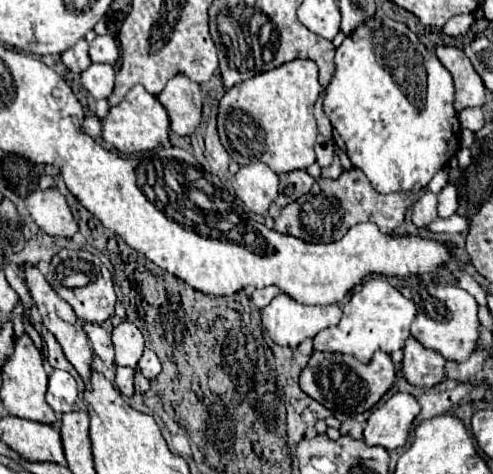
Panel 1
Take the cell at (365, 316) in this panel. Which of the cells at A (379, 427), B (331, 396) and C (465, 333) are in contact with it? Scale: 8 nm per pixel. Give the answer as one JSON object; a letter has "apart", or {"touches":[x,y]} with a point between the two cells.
{"A":"apart","B":{"touches":[354,356]},"C":{"touches":[415,317]}}

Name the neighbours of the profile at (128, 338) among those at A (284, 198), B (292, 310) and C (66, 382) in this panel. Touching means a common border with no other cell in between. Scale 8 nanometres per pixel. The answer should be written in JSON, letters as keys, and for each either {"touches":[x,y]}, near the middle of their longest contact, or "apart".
{"A":"apart","B":"apart","C":"apart"}

